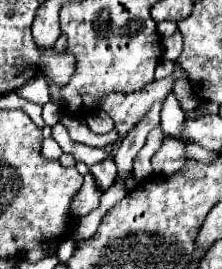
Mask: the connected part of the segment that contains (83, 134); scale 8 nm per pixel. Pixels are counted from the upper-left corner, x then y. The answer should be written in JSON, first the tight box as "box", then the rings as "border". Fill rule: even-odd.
{"box":[61,114,119,148],"border":[[[67,114],[61,118],[61,122],[67,126],[71,140],[83,142],[83,144],[89,144],[89,146],[103,148],[105,144],[109,144],[109,140],[117,140],[117,138],[119,138],[119,132],[117,132],[117,130],[111,130],[109,134],[101,134],[101,136],[99,136],[99,134],[93,134],[93,132],[87,128],[85,120],[81,120],[81,118],[71,118],[71,116],[67,116]]]}

